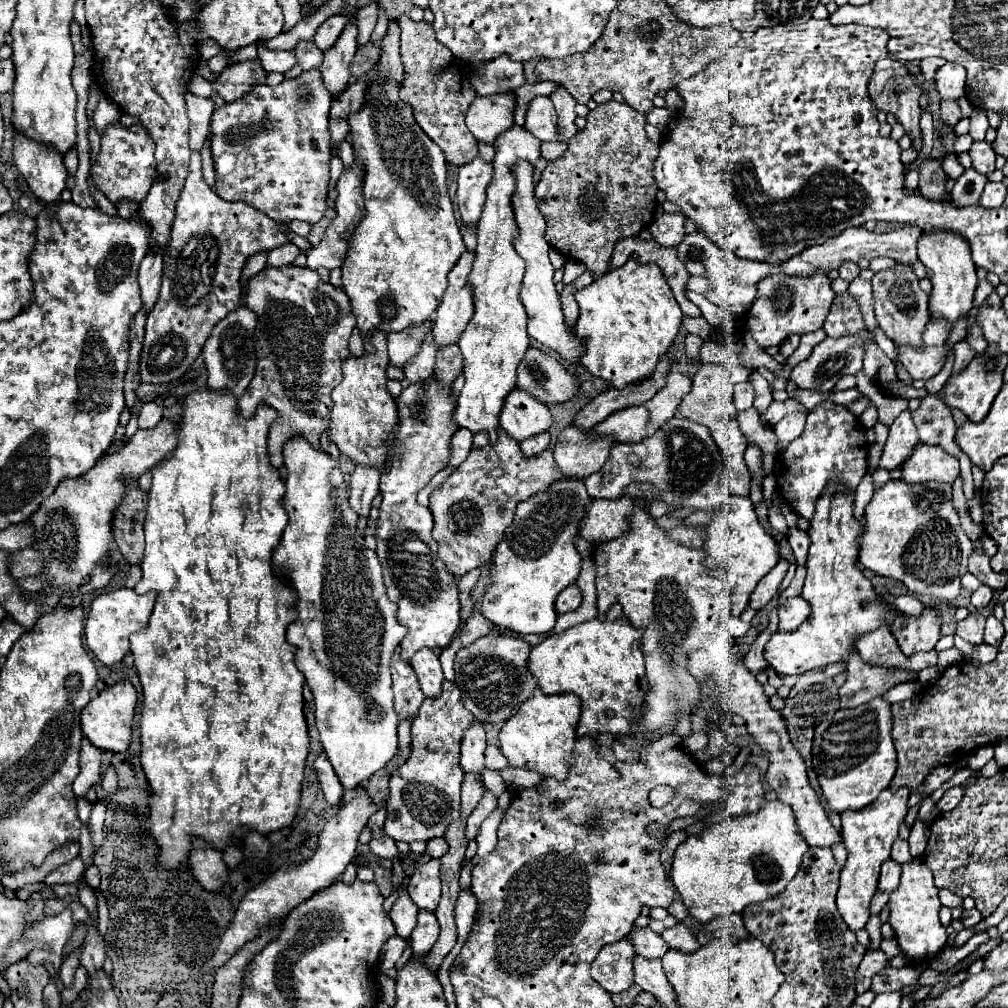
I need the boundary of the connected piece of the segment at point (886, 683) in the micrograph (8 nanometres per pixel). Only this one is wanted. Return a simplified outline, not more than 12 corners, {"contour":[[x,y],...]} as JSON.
{"contour":[[853,648],[841,708],[857,708],[915,678],[903,668],[863,664]]}

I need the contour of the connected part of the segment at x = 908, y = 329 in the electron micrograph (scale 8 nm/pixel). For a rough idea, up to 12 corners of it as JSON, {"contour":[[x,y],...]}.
{"contour":[[907,264],[871,280],[875,318],[895,344],[921,344],[927,294]]}

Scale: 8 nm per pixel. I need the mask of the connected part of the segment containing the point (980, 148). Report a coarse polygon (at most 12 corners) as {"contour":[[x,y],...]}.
{"contour":[[989,142],[969,150],[973,168],[981,174],[995,170],[995,150]]}

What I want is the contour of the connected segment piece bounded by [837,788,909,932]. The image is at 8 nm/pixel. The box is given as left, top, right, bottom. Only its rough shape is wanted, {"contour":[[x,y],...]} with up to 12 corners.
{"contour":[[907,788],[841,812],[849,856],[837,892],[851,932],[865,928],[881,864],[905,820]]}

